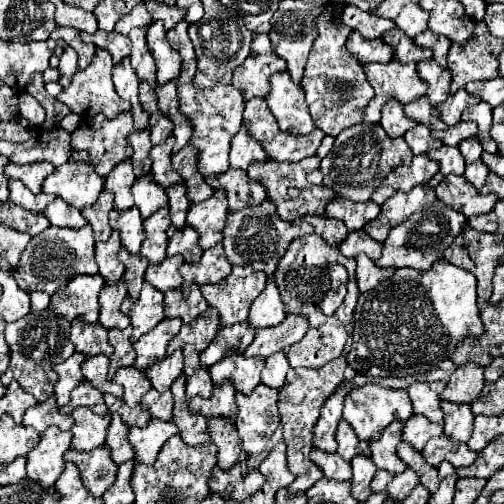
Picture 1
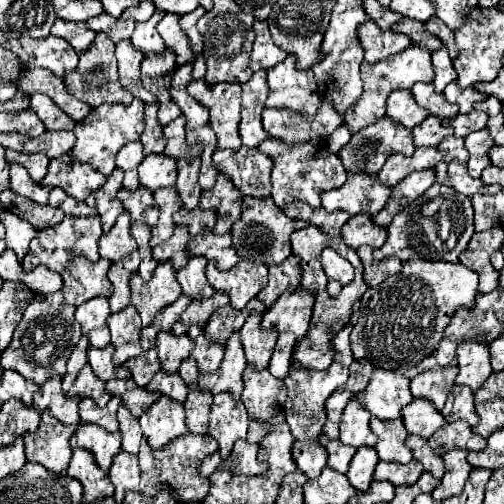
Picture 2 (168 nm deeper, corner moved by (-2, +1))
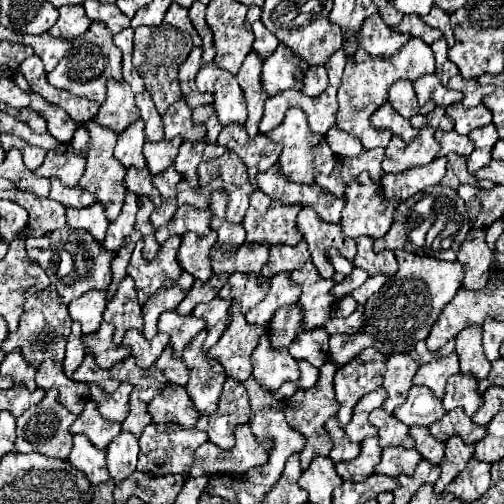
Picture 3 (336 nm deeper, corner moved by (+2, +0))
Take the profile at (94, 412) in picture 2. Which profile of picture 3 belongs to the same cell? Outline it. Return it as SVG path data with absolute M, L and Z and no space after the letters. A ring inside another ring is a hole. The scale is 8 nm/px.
M122 382L118 386L118 390L112 394L104 392L98 384L90 386L90 394L98 402L100 414L112 422L122 422L128 416L128 400L130 400L132 390L134 390L134 386L128 382Z

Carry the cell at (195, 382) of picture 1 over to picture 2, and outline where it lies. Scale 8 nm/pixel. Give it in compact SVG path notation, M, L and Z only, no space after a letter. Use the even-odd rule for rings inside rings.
M196 325L190 327L188 337L194 341L194 349L190 351L190 357L198 363L198 373L216 373L224 359L224 349L216 343L208 343L204 331Z

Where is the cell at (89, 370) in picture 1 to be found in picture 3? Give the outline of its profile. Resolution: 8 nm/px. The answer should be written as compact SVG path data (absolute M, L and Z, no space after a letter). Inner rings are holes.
M102 322L94 334L82 336L84 344L88 344L90 352L96 356L96 364L100 364L100 368L112 368L112 364L124 360L124 356L130 354L128 346L116 346L112 342L112 334L114 334L112 324Z

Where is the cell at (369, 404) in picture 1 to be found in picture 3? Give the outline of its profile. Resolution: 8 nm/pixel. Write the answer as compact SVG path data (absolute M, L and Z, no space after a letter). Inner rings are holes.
M400 352L388 358L382 384L388 392L388 400L382 406L386 412L394 412L394 408L406 400L406 394L412 388L412 378L418 372L418 368L420 364L412 358L412 352Z

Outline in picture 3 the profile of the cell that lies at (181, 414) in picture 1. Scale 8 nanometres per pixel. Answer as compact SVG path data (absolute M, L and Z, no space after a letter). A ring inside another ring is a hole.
M206 330L200 332L190 344L190 348L184 350L184 362L190 370L190 380L186 384L186 390L190 398L194 400L200 414L212 414L218 408L218 400L222 394L222 386L226 380L224 366L218 360L212 360L204 350L202 342L206 338Z

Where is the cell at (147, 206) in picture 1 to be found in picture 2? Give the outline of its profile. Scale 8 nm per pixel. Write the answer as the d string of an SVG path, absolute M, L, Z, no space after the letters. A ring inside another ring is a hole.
M148 155L138 167L140 185L148 191L176 185L176 161L164 155Z

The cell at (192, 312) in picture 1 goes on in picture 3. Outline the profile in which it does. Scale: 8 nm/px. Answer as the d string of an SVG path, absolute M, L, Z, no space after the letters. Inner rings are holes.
M210 230L206 236L198 236L194 232L186 232L180 252L178 252L178 262L184 272L192 274L198 280L208 280L212 276L212 256L210 250L216 244L216 232Z

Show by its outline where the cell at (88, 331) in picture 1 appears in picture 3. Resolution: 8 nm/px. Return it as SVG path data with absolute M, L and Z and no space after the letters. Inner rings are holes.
M92 290L92 292L86 292L84 296L72 300L68 304L68 310L70 310L72 320L78 320L82 324L82 334L92 334L92 332L96 332L96 328L102 322L106 304L108 304L106 292Z

